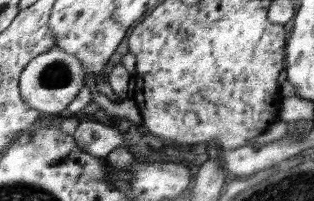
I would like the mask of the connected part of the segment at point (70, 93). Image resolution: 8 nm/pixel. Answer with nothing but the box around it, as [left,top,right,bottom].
[19,49,85,114]

